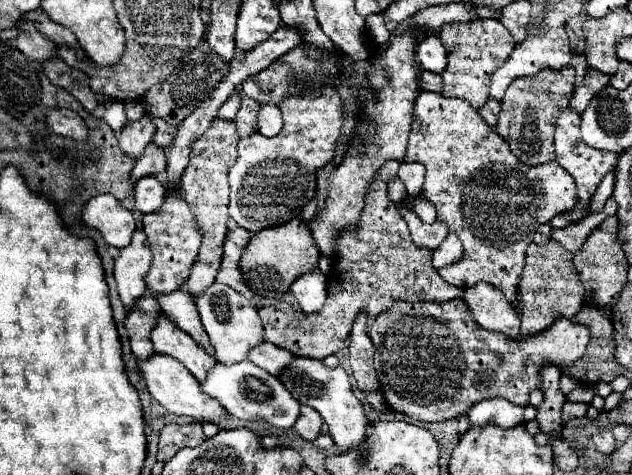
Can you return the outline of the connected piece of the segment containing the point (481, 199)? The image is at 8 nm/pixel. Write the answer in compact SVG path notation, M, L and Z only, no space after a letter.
M419 92L413 112L413 124L405 162L421 162L427 170L423 196L433 202L437 218L447 222L463 242L463 260L457 266L445 266L439 270L441 278L457 288L469 288L479 282L497 286L507 300L517 306L517 286L525 266L525 250L533 242L533 234L541 224L547 224L557 212L565 212L577 204L577 188L573 178L557 166L557 162L527 166L515 158L509 144L493 132L479 112L461 98L445 98L435 92Z

